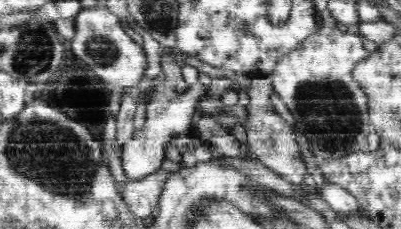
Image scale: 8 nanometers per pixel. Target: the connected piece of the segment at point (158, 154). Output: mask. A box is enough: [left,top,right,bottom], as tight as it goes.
[122,78,209,180]

